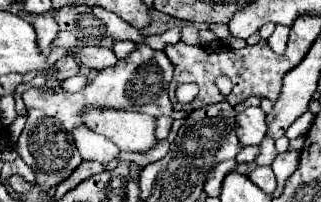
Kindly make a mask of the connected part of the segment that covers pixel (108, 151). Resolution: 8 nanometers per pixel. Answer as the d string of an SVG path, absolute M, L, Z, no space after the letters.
M85 124L75 128L73 136L75 136L75 146L79 148L79 154L83 156L83 160L93 160L93 162L105 164L119 156L119 148L111 140L107 140L105 136L99 136Z

